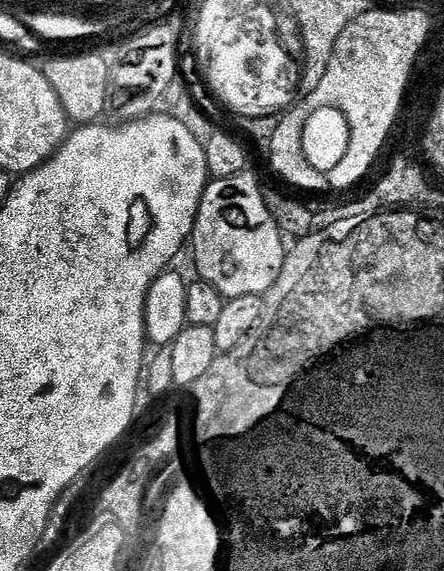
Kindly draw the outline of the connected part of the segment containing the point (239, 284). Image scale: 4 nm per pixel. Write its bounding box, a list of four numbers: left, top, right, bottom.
[192,170,288,299]

